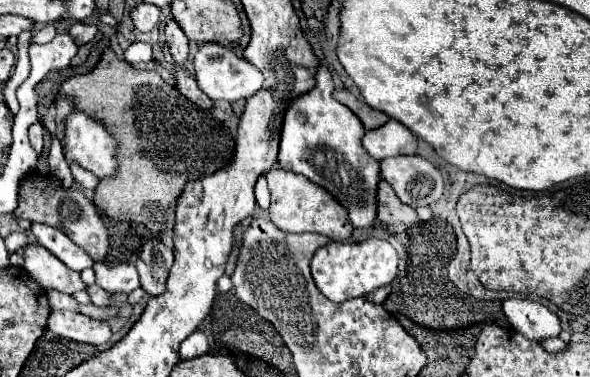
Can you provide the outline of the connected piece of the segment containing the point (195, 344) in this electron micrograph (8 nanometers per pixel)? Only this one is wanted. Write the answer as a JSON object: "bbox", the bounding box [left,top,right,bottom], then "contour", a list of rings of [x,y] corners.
{"bbox":[180,331,208,359],"contour":[[[196,331],[192,333],[182,345],[180,345],[180,357],[182,359],[194,359],[208,353],[208,339],[204,333]]]}

